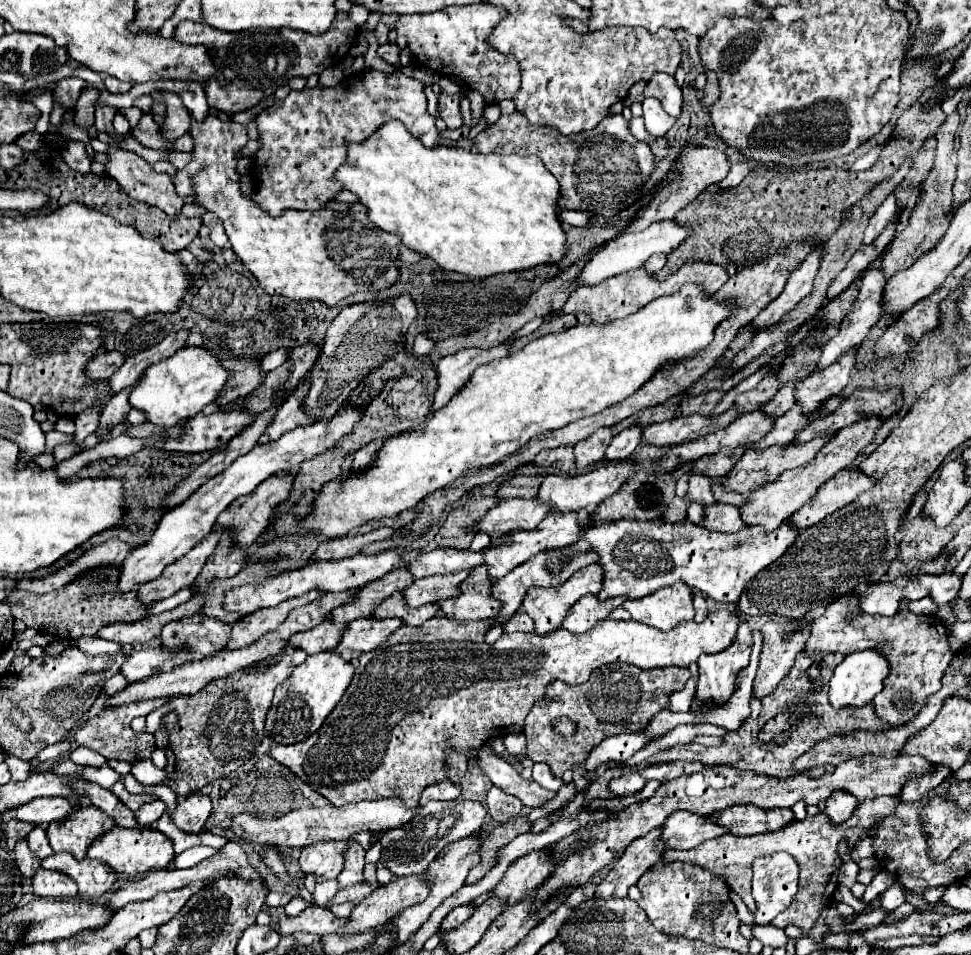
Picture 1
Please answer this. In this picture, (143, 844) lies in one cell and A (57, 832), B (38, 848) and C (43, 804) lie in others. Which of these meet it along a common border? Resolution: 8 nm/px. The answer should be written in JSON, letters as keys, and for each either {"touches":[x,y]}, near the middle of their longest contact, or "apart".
{"A":{"touches":[97,838]},"B":"apart","C":"apart"}

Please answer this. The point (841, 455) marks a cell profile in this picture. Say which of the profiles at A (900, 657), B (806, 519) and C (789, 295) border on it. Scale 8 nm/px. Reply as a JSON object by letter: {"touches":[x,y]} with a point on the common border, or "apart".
{"A":"apart","B":{"touches":[817,490]},"C":"apart"}

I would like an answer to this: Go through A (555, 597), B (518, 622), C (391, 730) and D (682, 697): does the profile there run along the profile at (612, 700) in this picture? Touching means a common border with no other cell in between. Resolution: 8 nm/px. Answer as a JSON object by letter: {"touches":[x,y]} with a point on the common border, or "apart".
{"A":"apart","B":"apart","C":{"touches":[589,678]},"D":{"touches":[676,691]}}

